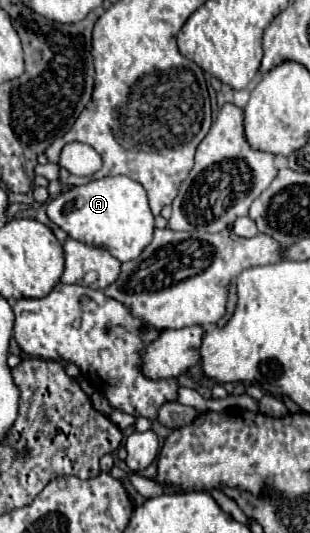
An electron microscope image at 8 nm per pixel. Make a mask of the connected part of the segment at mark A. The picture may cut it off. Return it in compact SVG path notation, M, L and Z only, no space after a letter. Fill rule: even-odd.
M107 176L107 178L93 180L85 186L69 188L69 192L59 194L55 200L51 200L47 204L47 216L51 218L53 224L63 228L71 238L75 238L83 244L89 244L89 246L103 246L119 262L137 258L153 238L153 214L151 214L149 202L147 202L147 192L143 190L143 186L139 186L139 182L135 182L127 176Z

